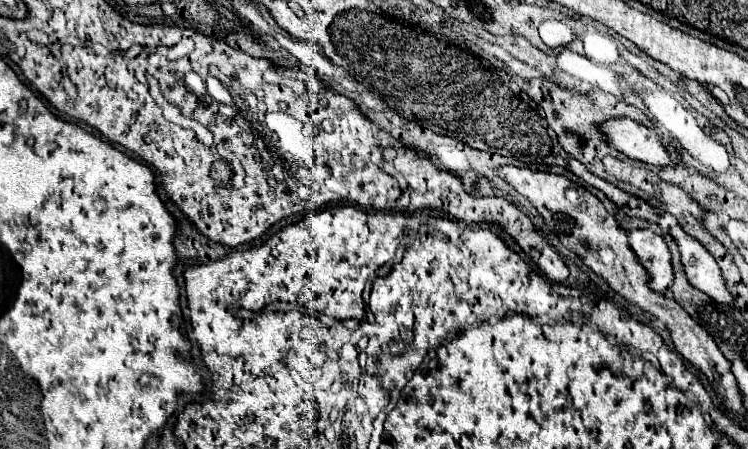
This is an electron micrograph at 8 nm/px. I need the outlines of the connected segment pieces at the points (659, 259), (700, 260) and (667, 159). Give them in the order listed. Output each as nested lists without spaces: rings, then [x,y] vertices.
[[[634,229],[628,231],[628,241],[638,257],[638,263],[642,263],[648,273],[650,289],[658,293],[666,291],[674,279],[674,273],[670,265],[670,251],[662,237],[650,229]]]
[[[688,235],[678,237],[676,245],[678,245],[684,273],[690,281],[690,285],[694,285],[696,289],[700,289],[702,293],[706,293],[708,297],[712,297],[718,303],[730,303],[732,295],[728,293],[728,289],[724,285],[724,277],[720,273],[718,263],[714,261],[714,257],[696,239],[692,239]]]
[[[614,117],[602,121],[598,131],[604,135],[610,147],[620,151],[622,155],[650,163],[650,165],[674,165],[676,159],[668,155],[668,151],[660,143],[660,135],[652,129],[628,119],[628,117]]]

